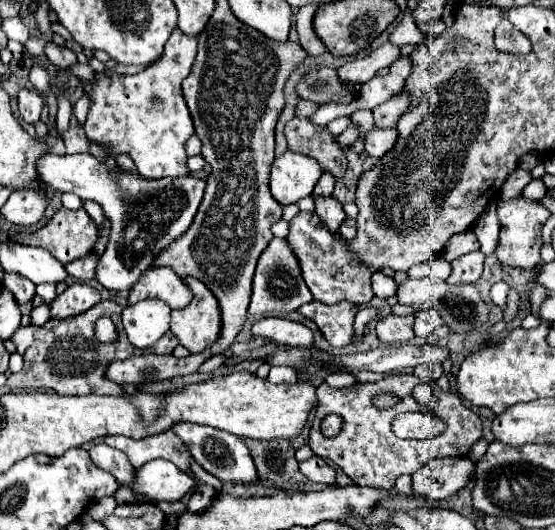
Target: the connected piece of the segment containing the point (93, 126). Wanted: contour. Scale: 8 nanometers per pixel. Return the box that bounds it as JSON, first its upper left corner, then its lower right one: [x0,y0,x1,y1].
[81,29,197,179]

